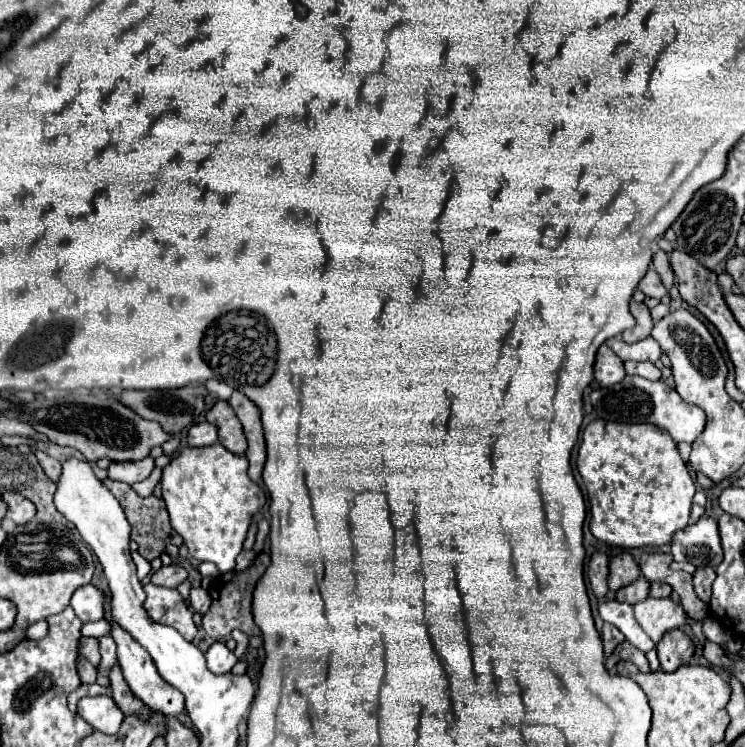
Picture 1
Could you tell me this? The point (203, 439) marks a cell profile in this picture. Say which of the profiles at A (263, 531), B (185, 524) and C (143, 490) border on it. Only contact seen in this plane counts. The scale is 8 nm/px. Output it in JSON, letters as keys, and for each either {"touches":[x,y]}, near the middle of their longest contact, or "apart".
{"A":"apart","B":{"touches":[202,446]},"C":"apart"}

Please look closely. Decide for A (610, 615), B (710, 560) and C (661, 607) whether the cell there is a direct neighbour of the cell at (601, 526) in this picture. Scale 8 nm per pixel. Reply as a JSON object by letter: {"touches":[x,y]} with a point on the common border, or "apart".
{"A":"apart","B":{"touches":[675,532]},"C":"apart"}

